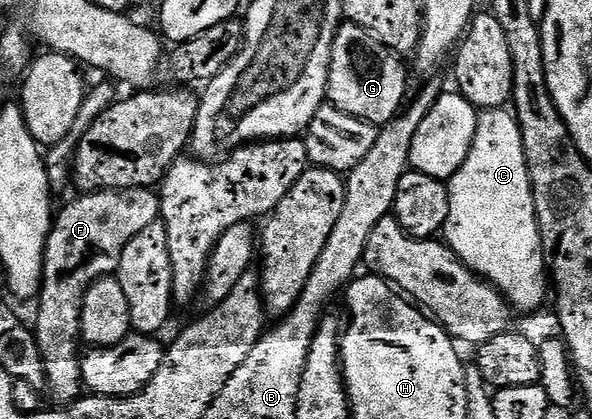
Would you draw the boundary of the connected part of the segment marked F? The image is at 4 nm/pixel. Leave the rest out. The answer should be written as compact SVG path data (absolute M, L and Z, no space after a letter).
M152 187L102 189L99 193L85 193L77 198L61 213L59 210L55 214L44 248L44 282L40 285L40 296L35 302L34 332L44 364L46 393L56 403L79 401L85 388L80 366L80 328L86 291L98 279L115 274L122 251L126 251L126 243L130 243L134 235L150 227L150 223L160 216L160 194Z

